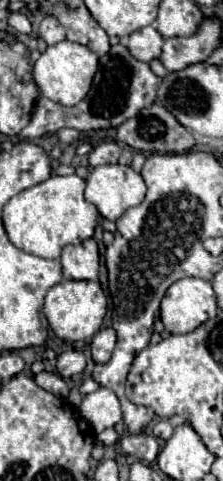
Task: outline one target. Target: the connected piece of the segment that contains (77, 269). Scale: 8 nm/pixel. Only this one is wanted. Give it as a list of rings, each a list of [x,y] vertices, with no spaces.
[[[93,238],[81,244],[69,244],[61,252],[63,276],[67,280],[97,280],[99,274],[99,252]]]

